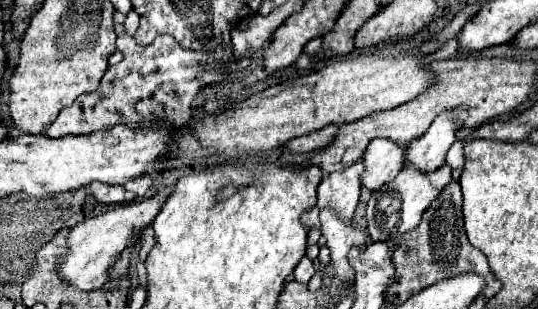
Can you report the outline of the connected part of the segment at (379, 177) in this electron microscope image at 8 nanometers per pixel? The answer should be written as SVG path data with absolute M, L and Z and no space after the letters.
M374 139L364 151L364 171L360 181L366 189L378 191L384 183L390 183L404 167L406 147L392 143L390 139Z

